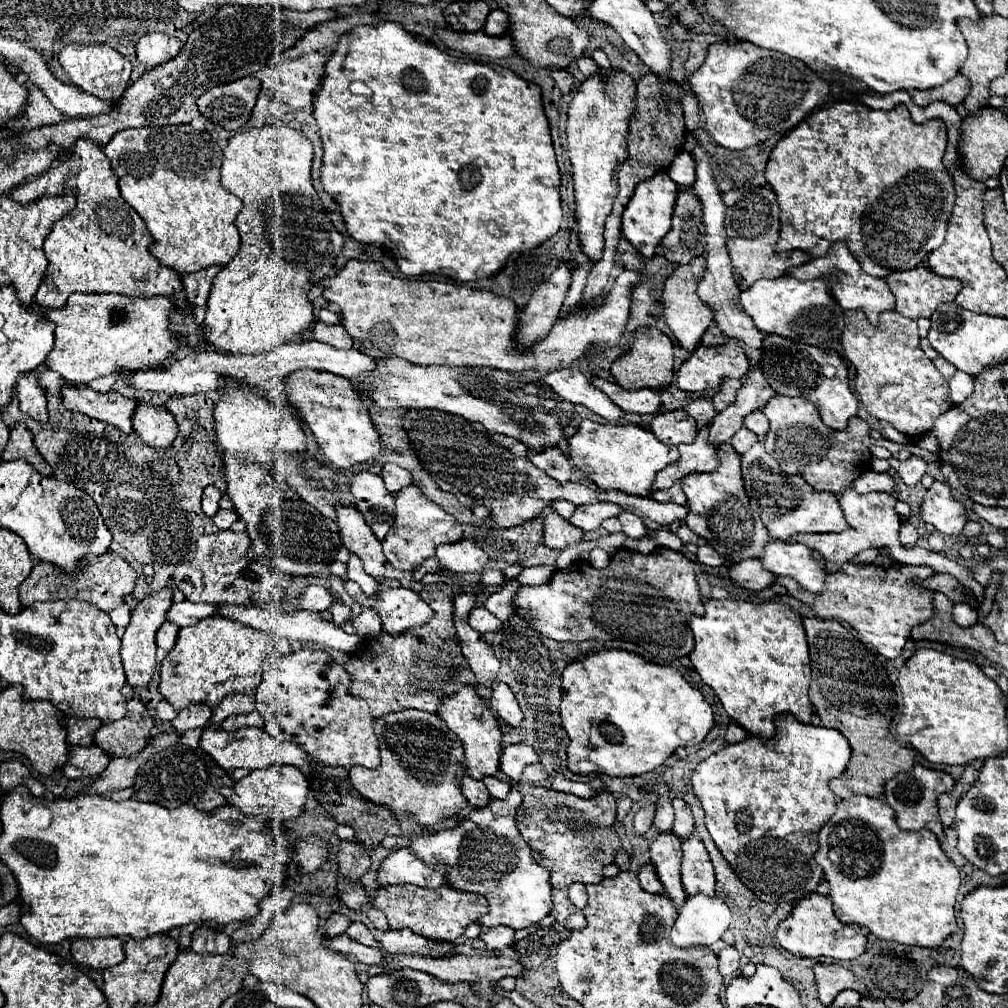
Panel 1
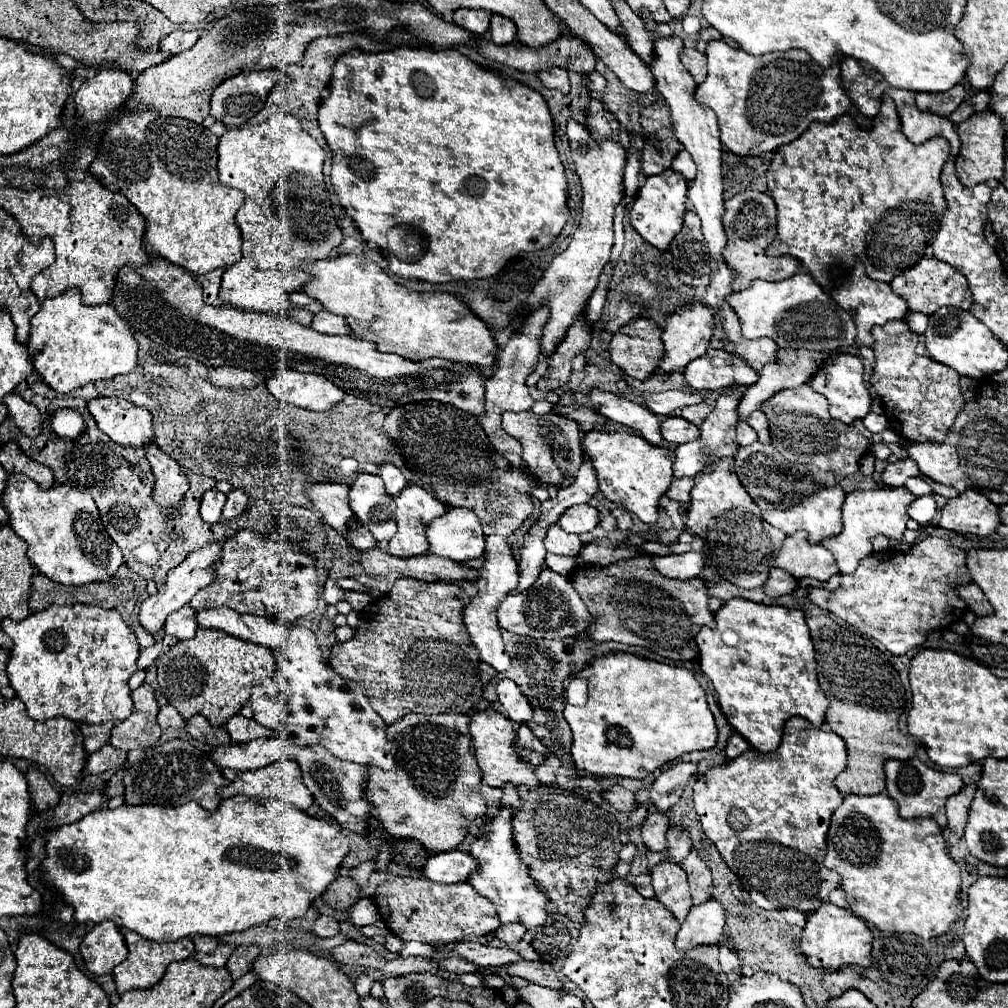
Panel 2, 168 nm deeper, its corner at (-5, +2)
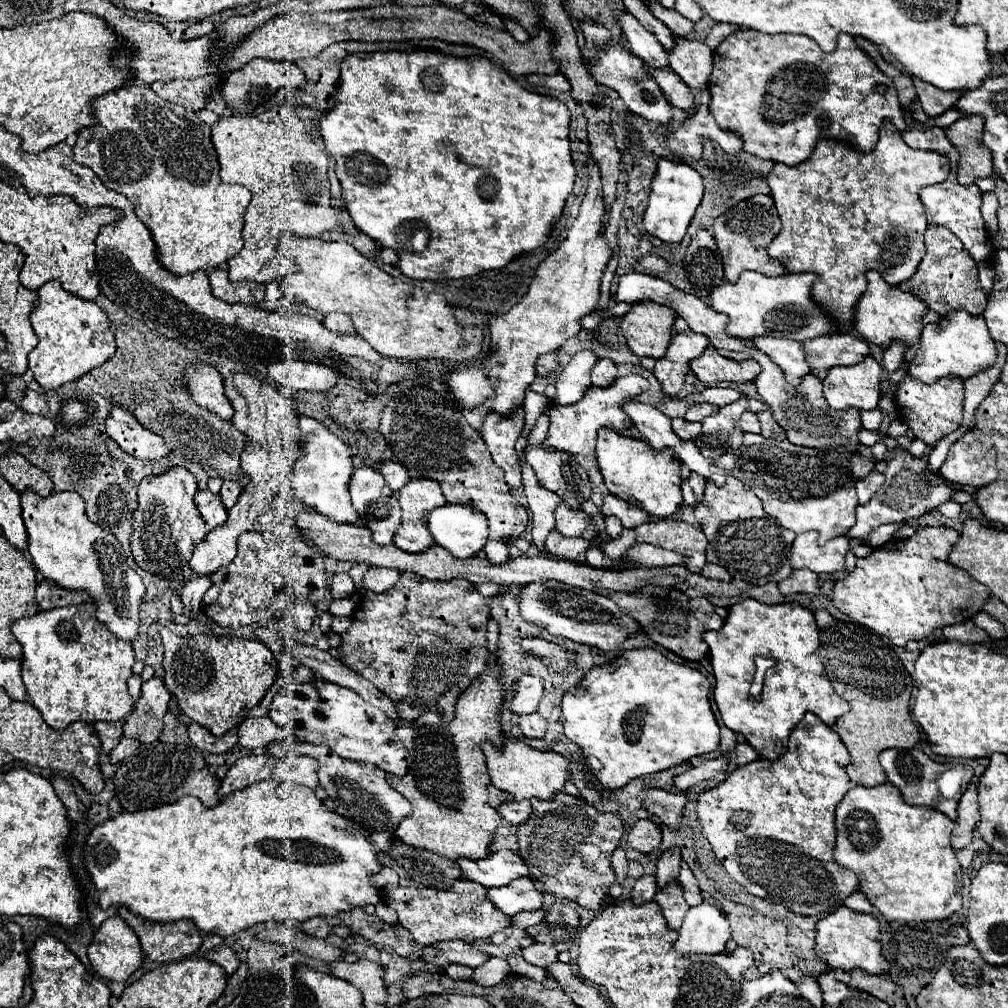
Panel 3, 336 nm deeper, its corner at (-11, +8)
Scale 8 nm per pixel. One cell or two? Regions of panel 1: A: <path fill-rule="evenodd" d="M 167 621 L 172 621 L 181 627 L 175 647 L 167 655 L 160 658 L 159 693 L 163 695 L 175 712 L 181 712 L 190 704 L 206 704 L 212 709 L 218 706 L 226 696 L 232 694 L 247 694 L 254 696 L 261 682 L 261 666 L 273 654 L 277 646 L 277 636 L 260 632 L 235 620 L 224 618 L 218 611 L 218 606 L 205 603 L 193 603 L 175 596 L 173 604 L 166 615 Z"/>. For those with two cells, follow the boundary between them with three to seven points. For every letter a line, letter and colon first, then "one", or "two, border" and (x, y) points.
A: two, border (219, 615), (207, 616), (193, 625), (181, 627)

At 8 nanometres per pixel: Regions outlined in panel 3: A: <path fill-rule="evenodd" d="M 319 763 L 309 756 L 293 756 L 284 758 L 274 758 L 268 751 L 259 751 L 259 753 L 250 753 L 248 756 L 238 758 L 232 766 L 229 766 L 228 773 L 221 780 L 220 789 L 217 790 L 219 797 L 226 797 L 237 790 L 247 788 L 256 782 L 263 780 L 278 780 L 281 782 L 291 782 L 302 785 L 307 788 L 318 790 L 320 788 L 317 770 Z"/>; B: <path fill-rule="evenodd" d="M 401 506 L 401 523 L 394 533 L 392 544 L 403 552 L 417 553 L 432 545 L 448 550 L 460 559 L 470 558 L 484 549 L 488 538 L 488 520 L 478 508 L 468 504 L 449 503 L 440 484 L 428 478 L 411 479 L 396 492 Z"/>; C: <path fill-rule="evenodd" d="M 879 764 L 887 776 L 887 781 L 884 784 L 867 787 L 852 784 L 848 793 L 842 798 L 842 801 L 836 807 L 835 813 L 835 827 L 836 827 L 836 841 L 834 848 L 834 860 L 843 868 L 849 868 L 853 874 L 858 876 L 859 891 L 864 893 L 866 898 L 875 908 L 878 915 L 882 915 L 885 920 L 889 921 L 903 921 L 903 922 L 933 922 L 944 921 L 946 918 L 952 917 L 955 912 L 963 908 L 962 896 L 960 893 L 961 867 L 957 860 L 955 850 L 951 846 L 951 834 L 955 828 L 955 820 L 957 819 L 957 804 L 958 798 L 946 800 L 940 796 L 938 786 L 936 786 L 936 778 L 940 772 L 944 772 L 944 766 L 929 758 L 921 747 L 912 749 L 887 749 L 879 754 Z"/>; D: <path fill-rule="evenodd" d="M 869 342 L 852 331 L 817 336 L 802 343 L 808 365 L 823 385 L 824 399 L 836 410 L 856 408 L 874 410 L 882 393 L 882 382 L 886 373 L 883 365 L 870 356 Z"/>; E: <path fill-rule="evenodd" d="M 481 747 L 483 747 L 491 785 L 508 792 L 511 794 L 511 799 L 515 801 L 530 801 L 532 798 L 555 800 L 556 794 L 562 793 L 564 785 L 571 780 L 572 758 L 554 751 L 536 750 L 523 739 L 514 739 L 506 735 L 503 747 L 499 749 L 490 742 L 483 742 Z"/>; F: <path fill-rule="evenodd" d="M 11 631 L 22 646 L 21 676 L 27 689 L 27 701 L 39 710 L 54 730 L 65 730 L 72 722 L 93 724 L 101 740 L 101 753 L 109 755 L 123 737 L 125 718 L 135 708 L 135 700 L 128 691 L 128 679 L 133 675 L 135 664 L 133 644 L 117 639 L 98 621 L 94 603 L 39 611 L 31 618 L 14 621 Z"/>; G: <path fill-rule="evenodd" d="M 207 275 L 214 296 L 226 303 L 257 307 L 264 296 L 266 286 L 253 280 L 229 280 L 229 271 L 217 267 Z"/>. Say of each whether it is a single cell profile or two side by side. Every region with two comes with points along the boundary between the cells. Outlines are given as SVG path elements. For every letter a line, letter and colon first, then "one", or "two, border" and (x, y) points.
A: one
B: two, border (446, 503), (436, 507), (427, 516), (426, 527), (435, 544)
C: two, border (887, 781), (890, 781), (897, 788), (906, 803), (934, 807), (954, 821)
D: two, border (869, 356), (866, 355), (859, 362), (851, 365), (833, 366), (824, 375), (822, 381)
E: one
F: two, border (124, 719), (120, 718), (114, 721), (101, 720), (93, 724)
G: one

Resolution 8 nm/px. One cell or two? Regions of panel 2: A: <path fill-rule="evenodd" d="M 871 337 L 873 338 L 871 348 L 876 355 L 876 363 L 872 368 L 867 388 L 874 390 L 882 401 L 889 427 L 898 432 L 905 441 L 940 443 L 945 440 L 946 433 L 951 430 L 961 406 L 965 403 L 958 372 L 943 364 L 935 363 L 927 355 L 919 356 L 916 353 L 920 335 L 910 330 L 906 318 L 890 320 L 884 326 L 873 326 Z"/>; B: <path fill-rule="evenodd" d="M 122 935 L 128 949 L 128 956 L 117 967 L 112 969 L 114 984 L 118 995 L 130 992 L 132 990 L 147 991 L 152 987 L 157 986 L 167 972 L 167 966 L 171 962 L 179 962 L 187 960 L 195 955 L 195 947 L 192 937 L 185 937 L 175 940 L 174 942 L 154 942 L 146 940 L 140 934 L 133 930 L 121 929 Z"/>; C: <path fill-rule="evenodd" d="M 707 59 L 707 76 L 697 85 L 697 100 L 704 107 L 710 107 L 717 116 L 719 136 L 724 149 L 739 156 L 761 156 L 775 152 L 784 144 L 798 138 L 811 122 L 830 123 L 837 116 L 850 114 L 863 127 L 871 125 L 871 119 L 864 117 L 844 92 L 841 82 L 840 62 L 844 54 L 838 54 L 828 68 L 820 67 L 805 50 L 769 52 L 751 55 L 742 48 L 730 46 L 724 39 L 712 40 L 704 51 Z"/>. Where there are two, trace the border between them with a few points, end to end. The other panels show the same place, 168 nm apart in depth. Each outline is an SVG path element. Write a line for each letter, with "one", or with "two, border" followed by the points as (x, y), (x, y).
A: one
B: one
C: one

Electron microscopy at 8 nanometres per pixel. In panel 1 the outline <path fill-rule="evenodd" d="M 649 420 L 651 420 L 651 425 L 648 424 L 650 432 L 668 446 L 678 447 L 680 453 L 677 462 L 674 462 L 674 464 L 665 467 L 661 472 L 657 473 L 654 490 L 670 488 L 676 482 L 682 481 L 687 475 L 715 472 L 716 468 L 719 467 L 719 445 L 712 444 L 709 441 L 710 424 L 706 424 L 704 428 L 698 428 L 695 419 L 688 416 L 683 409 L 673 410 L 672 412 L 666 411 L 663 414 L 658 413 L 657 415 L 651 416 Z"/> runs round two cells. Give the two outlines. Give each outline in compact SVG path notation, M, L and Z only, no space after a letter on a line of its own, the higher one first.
M683 409L658 413L649 420L651 420L651 425L648 424L650 432L668 446L689 444L697 437L699 428L695 419L688 416Z
M710 424L699 428L694 442L678 445L679 460L657 473L654 490L670 488L687 475L715 472L719 467L718 444L709 441Z

